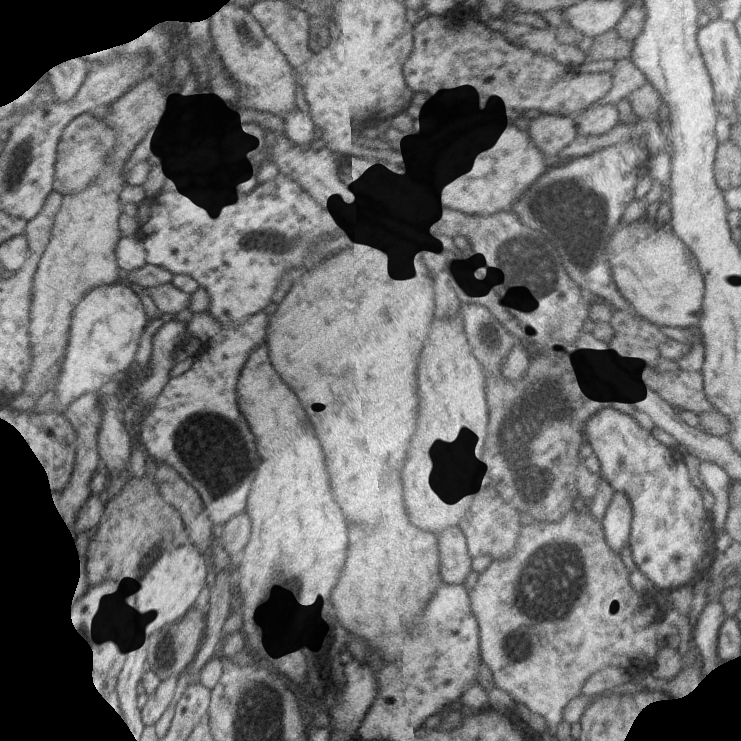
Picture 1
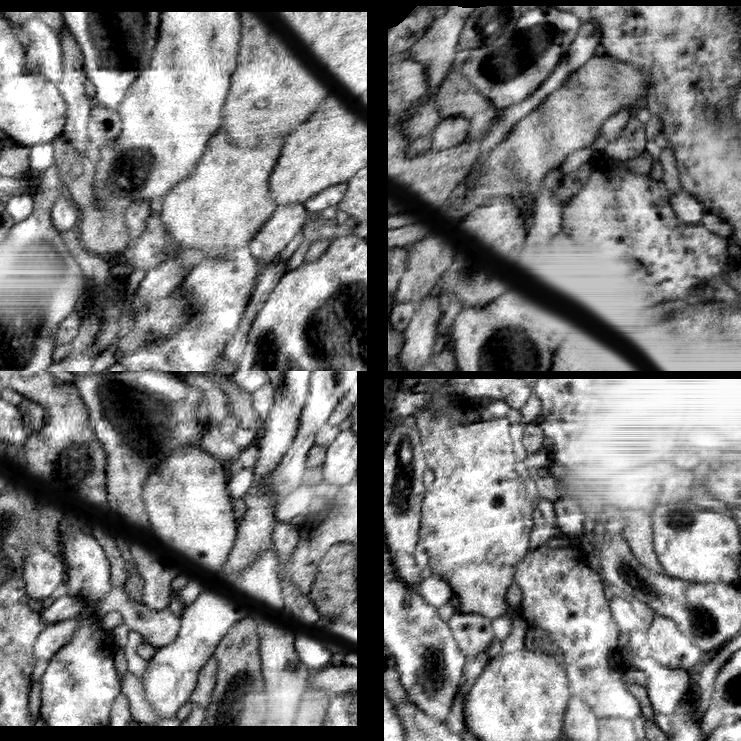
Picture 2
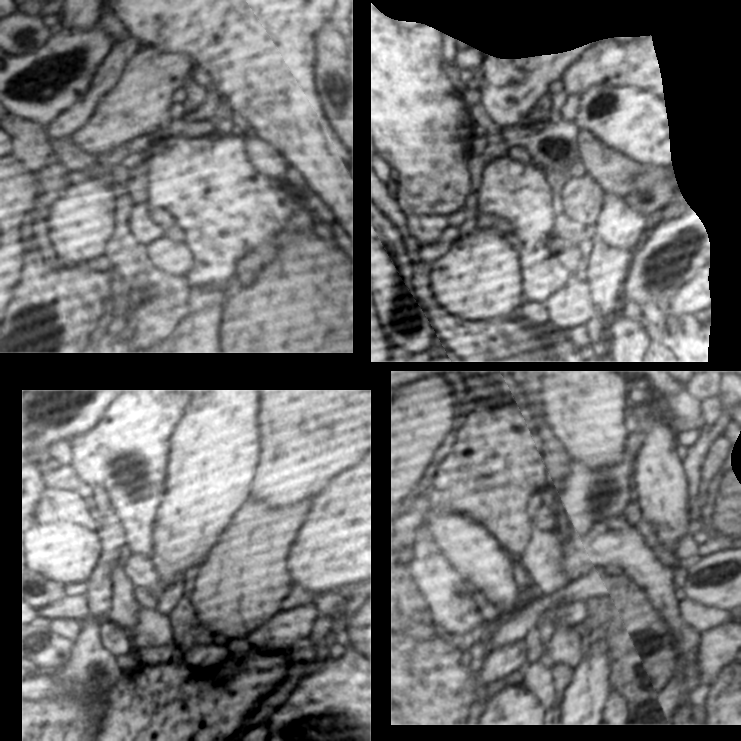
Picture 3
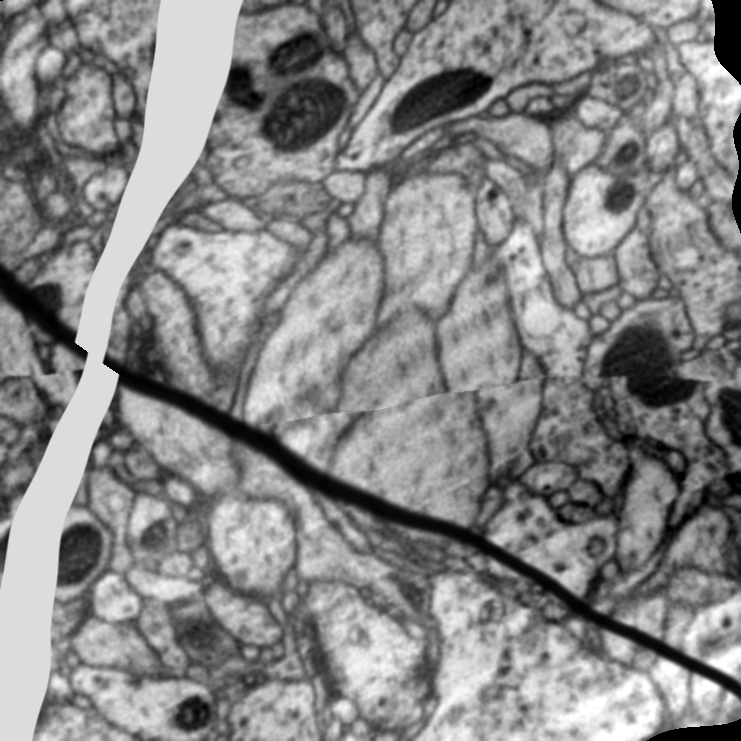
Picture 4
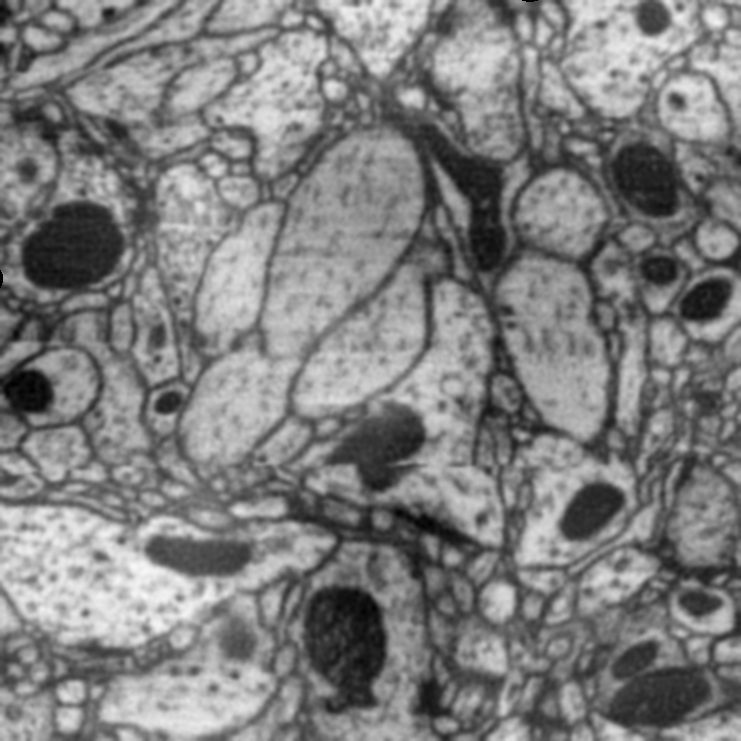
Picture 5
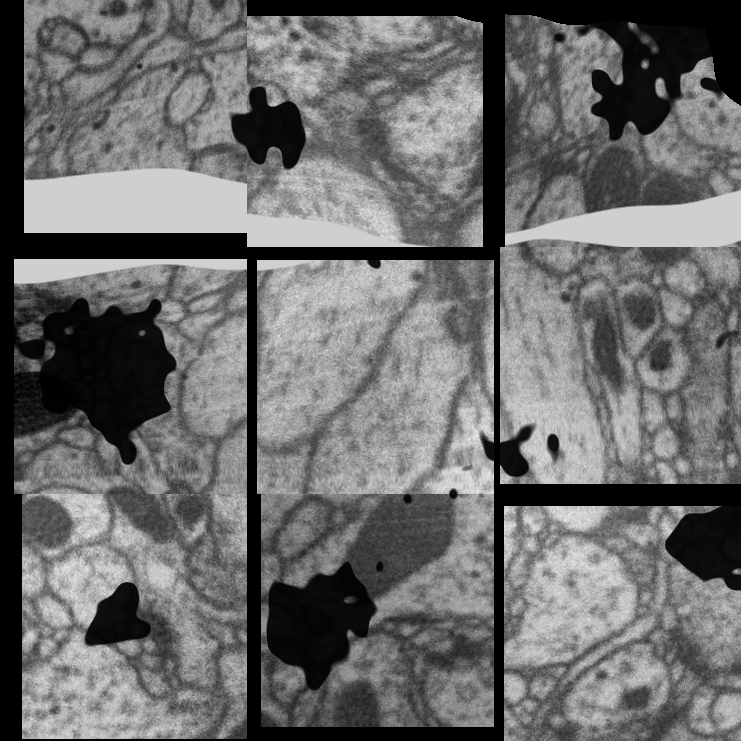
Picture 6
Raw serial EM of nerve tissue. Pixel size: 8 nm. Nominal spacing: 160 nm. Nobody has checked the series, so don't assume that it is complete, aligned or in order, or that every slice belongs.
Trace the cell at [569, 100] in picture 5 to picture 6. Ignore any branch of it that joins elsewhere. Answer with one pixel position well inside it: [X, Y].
[540, 116]

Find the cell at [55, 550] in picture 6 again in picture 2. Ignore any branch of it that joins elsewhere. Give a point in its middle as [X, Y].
[31, 110]

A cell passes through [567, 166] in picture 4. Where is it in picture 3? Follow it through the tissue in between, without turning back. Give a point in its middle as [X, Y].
[75, 607]

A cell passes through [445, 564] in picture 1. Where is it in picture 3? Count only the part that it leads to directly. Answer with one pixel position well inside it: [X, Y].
[293, 624]

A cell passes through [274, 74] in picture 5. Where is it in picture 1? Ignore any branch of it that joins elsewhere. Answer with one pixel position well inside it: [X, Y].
[236, 247]

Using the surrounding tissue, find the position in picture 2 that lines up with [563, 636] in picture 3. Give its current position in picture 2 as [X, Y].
[151, 612]

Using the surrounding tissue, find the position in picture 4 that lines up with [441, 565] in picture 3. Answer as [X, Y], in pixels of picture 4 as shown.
[244, 236]

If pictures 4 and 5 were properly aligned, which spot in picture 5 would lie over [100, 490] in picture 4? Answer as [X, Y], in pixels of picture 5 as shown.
[673, 340]

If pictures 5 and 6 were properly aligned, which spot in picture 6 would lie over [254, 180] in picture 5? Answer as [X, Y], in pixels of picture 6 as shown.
[216, 310]

